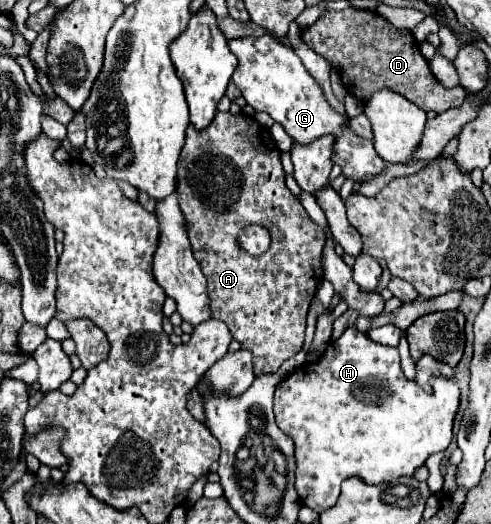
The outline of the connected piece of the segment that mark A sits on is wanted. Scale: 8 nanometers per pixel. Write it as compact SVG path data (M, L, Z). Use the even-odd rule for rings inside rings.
M216 113L214 121L202 129L202 131L196 131L194 125L190 123L188 129L186 129L186 143L184 143L184 149L180 153L180 161L178 161L178 185L176 185L176 193L178 193L178 205L180 205L180 211L184 215L184 221L186 221L186 227L188 227L188 239L190 239L190 245L192 245L192 253L194 253L194 259L200 263L202 267L202 273L206 275L208 279L208 297L210 297L210 311L212 311L212 317L214 319L220 319L228 325L232 337L244 347L244 349L250 349L252 355L254 355L254 373L256 375L264 375L264 373L276 373L278 367L290 359L292 355L296 355L300 349L302 349L302 343L304 343L304 329L306 329L306 313L308 313L308 307L316 295L316 289L320 287L322 283L322 247L324 247L324 229L320 225L316 225L306 209L302 207L300 199L296 199L286 183L284 183L284 171L282 171L282 163L280 163L280 149L276 147L272 135L270 135L270 129L266 127L260 127L260 123L254 119L254 117L248 117L244 113L238 113L238 115L232 115L232 113ZM250 223L258 223L262 227L266 227L272 235L272 245L266 253L258 255L258 257L252 257L248 253L244 253L238 245L236 245L236 237L238 233L250 225Z

